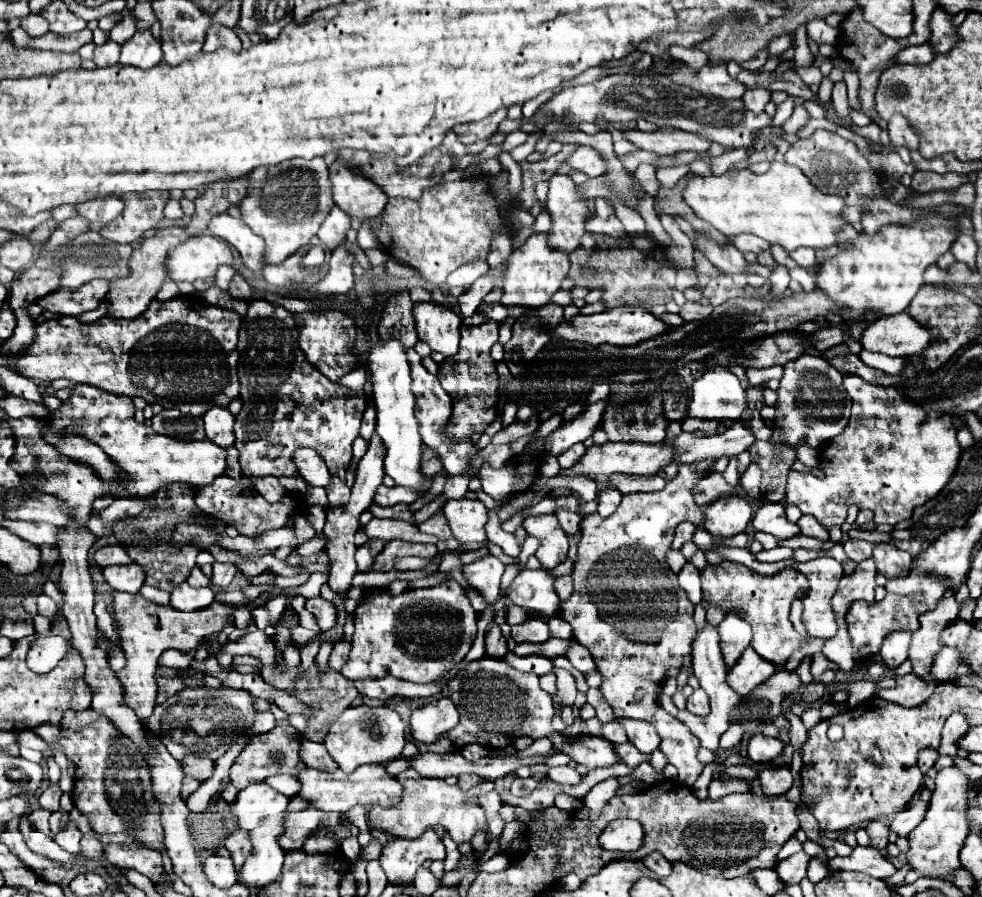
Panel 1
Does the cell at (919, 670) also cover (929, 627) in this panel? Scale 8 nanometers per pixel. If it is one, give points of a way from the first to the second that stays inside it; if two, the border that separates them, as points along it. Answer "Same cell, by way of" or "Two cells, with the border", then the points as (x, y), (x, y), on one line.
Same cell, by way of (926, 649)

